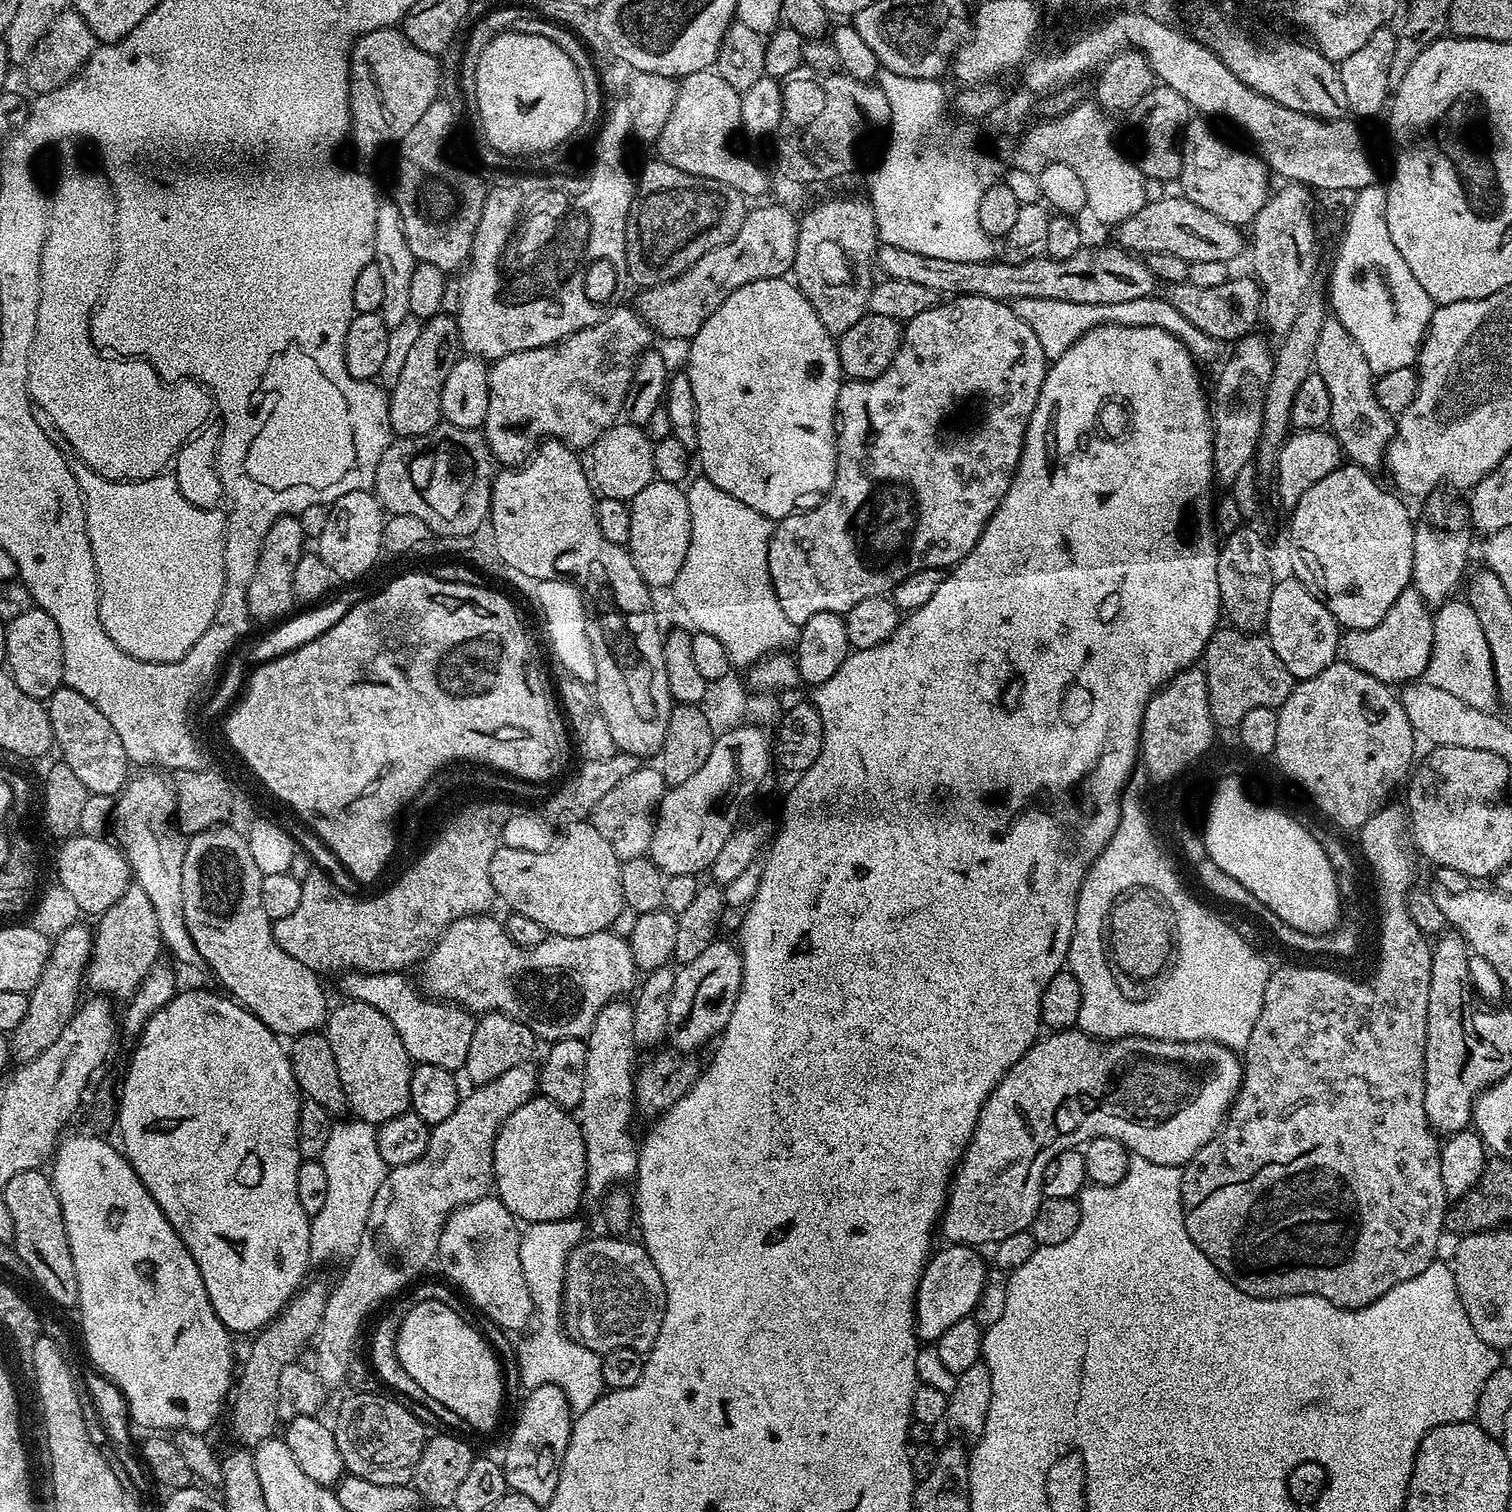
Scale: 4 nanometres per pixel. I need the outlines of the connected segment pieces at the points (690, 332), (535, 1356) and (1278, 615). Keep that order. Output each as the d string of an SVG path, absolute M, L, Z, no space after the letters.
M768 204L745 215L738 234L722 246L702 254L694 266L665 284L643 289L639 293L638 311L657 337L691 341L706 326L706 318L742 286L759 280L784 278L791 273L800 225L797 213L780 204Z
M580 1216L558 1222L528 1224L519 1240L519 1262L533 1303L534 1332L523 1335L516 1350L518 1376L526 1390L540 1385L556 1385L567 1396L573 1415L585 1413L603 1395L601 1355L582 1347L563 1327L565 1266L570 1253L587 1239L586 1224Z
M1277 579L1270 594L1270 614L1266 618L1266 635L1274 654L1282 658L1282 666L1297 681L1322 674L1337 659L1342 644L1342 628L1330 614L1324 601L1314 598L1301 580Z

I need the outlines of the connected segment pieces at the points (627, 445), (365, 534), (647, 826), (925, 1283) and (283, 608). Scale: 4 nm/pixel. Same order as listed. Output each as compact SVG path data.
M617 422L605 430L590 449L590 472L599 495L630 502L640 490L655 480L652 446L653 441L641 425Z
M368 490L342 494L342 498L338 498L328 508L326 526L318 537L318 554L326 562L326 566L330 566L337 581L356 582L359 576L366 575L375 566L376 559L382 556L385 519L386 513L379 500Z
M642 766L634 770L634 774L622 778L622 782L603 795L602 800L591 810L590 822L598 834L610 842L614 854L621 862L647 853L656 825L656 809L665 791L664 775L660 773L659 767Z
M948 1244L944 1249L933 1251L916 1291L916 1334L921 1341L935 1342L962 1318L972 1316L982 1294L989 1269L977 1249L970 1244Z
M283 516L274 522L274 526L270 526L270 534L266 534L254 578L250 578L248 587L248 615L253 621L261 620L268 626L283 621L293 611L292 604L297 603L294 570L298 567L300 557L305 555L304 543L306 537L296 516Z

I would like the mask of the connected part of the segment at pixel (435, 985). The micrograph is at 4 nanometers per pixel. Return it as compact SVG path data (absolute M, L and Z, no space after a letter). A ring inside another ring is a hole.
M492 914L463 916L455 920L428 949L428 955L418 970L419 987L429 997L440 1002L459 1004L473 1014L501 1012L530 1026L532 1033L545 1042L587 1037L602 1006L631 993L638 980L638 969L627 939L615 936L610 930L585 936L549 935L541 944L530 948L517 942L513 933L501 921L499 924Z

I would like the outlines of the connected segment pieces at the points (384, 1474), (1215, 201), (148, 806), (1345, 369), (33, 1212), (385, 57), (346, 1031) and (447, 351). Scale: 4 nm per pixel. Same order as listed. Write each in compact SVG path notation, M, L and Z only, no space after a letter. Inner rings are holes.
M360 1392L341 1402L340 1413L336 1416L336 1424L334 1423L337 1446L345 1469L351 1475L366 1478L366 1482L378 1482L378 1486L408 1484L413 1479L416 1463L426 1441L426 1428L421 1417L419 1420L411 1412L411 1407L388 1396Z
M1192 118L1182 129L1179 191L1190 202L1194 202L1194 206L1202 206L1202 210L1210 210L1210 214L1226 222L1237 226L1251 225L1270 195L1269 169L1259 155L1252 160L1244 160L1244 155L1236 156L1240 148L1235 143L1227 144L1218 133L1212 132L1208 124L1211 123L1207 119ZM1236 160L1240 160L1240 164L1236 164Z
M156 770L141 772L144 772L141 776L133 775L115 797L115 839L132 869L134 882L146 890L150 906L154 906L163 947L172 951L171 959L177 965L199 965L198 946L194 946L194 938L190 938L186 930L186 914L182 906L182 858L186 854L186 837L174 823L176 793L167 775Z
M1329 315L1322 324L1318 337L1315 371L1326 382L1330 390L1330 431L1340 444L1340 451L1351 463L1359 468L1376 470L1385 463L1388 455L1388 443L1396 435L1396 420L1393 413L1387 412L1376 397L1376 380L1362 354L1362 346L1354 342L1350 330L1342 326L1335 316Z
M40 1168L22 1170L22 1174L14 1174L14 1178L6 1182L2 1198L14 1218L14 1247L29 1267L29 1277L36 1279L37 1286L58 1307L75 1309L80 1302L78 1274L74 1270L74 1258L62 1222L62 1206L51 1175Z
M399 27L379 28L356 39L352 54L372 64L380 82L384 106L384 122L388 130L398 130L403 136L422 118L422 114L439 97L439 59L426 50L418 50Z
M345 999L343 1003L329 1011L326 1021L326 1035L330 1050L334 1050L338 1078L342 1078L351 1115L379 1126L409 1111L414 1062L406 1054L406 1046L402 1046L402 1038L398 1038L398 1030L394 1030L386 1014L366 1002Z
M440 311L421 323L420 333L407 355L402 374L388 396L390 426L397 437L421 436L442 423L442 386L446 386L446 374L450 374L454 362L461 355L460 321L455 315Z

